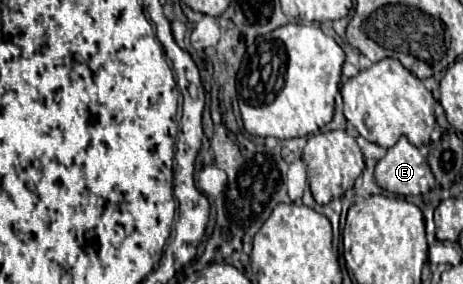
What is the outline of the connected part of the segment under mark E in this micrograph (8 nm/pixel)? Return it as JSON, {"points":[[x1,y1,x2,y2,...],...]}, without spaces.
{"points":[[404,136,378,160,374,178,380,188,402,196,426,195,435,184,426,158]]}

